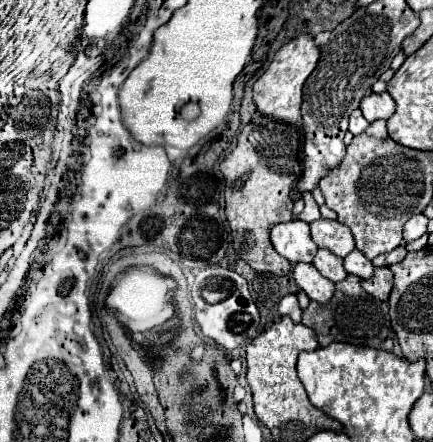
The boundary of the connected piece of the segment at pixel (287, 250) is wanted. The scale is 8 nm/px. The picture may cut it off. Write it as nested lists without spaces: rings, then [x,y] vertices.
[[[301,219],[275,225],[271,229],[271,243],[277,253],[281,253],[291,263],[311,263],[317,253],[317,245],[311,239],[309,225]]]

